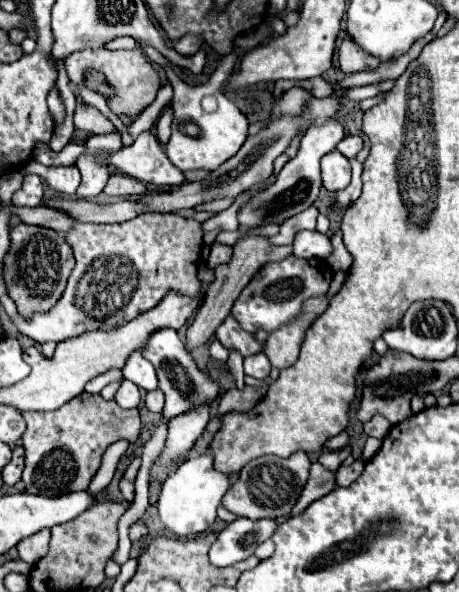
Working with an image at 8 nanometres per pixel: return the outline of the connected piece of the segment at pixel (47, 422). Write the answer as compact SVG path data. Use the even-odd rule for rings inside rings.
M80 393L56 411L24 411L26 431L24 447L24 489L26 493L58 497L74 491L86 491L96 475L102 455L108 445L126 439L134 443L142 431L138 409L122 409L114 401L104 401L100 395Z

